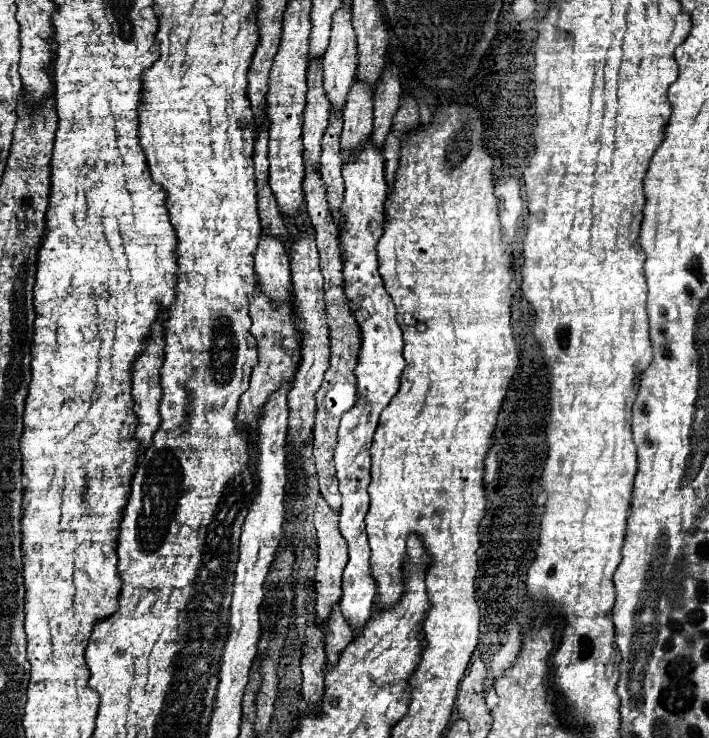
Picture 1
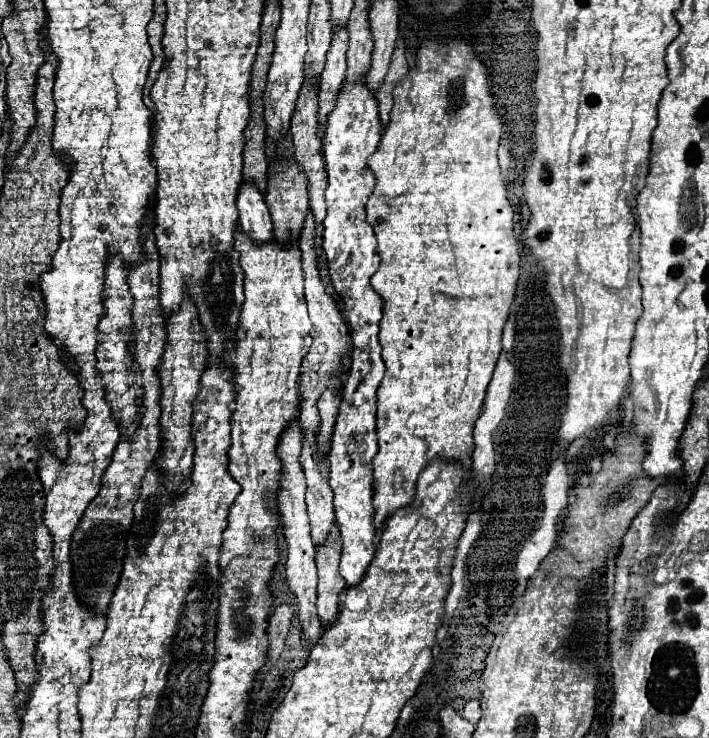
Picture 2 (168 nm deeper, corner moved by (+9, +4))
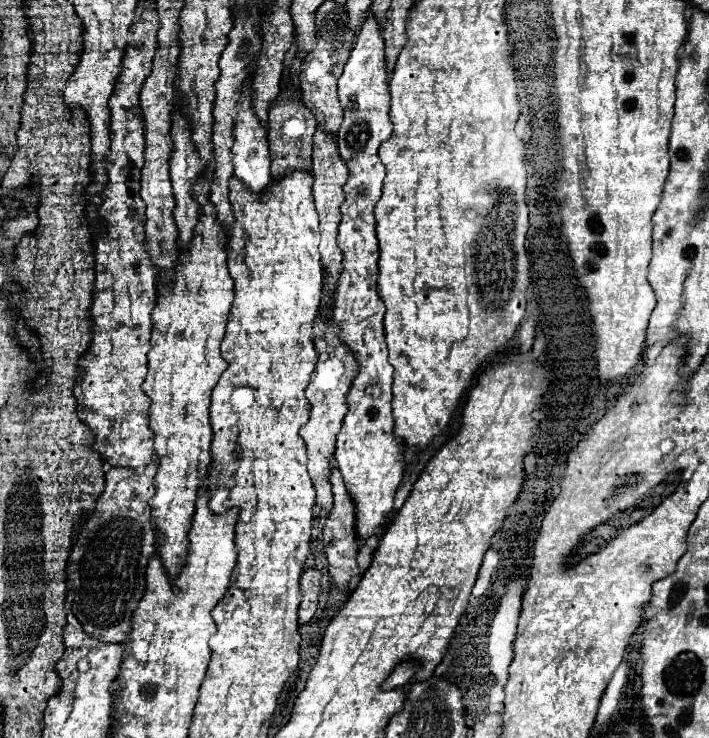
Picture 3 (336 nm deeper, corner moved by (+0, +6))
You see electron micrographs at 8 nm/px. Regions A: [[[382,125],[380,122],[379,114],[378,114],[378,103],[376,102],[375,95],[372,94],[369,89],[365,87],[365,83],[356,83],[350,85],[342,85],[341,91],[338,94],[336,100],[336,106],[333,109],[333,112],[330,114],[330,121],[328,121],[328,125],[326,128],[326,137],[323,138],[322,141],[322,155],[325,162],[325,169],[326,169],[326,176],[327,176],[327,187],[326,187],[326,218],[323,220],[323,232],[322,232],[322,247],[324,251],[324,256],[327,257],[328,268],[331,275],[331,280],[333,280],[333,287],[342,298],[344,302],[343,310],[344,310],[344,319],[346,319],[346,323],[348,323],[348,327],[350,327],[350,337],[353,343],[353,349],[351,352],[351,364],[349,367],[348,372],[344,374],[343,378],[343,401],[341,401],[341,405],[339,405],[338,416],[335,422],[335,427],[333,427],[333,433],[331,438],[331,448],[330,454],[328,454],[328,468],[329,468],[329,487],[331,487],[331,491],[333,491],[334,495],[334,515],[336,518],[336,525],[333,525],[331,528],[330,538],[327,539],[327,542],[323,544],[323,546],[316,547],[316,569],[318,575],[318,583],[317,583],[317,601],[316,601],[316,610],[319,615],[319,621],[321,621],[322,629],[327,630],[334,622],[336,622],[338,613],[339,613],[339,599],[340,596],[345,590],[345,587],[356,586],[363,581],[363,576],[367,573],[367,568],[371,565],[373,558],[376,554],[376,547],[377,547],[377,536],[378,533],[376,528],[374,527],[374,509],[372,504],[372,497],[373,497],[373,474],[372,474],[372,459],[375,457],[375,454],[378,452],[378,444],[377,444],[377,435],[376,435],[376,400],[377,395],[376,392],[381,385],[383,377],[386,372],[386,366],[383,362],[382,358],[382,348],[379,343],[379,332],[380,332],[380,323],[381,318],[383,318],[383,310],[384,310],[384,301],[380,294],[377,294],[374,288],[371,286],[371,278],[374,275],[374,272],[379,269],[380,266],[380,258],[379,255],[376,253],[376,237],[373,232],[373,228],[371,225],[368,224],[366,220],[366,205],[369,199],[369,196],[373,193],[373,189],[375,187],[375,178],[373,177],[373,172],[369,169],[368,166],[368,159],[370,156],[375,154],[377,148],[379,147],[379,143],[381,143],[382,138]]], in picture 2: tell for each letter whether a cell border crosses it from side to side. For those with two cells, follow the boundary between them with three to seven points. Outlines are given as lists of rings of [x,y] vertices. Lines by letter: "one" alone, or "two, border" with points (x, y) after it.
A: two, border (336, 524), (341, 541), (338, 571), (346, 586)

